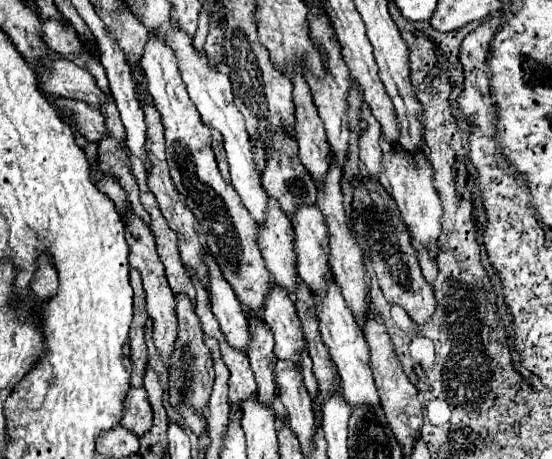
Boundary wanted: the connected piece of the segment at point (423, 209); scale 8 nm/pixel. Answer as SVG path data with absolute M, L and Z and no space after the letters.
M399 148L397 152L389 150L383 156L383 166L385 166L385 174L391 186L391 196L397 202L397 208L409 228L409 236L411 236L411 244L415 248L417 254L421 252L429 252L429 248L435 248L439 236L441 236L441 218L443 218L443 208L441 208L441 200L435 192L433 186L433 168L429 164L429 160L425 156L417 156L417 160L413 160Z

